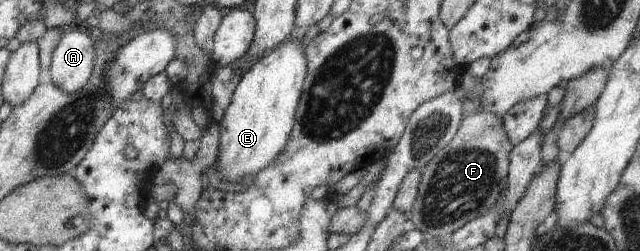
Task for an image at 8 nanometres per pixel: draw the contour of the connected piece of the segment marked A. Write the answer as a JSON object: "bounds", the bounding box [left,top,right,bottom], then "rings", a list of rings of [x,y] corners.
{"bounds":[49,27,96,94],"rings":[[[65,27],[62,38],[49,50],[53,54],[49,73],[55,87],[72,94],[89,81],[96,61],[94,45],[90,32]]]}

